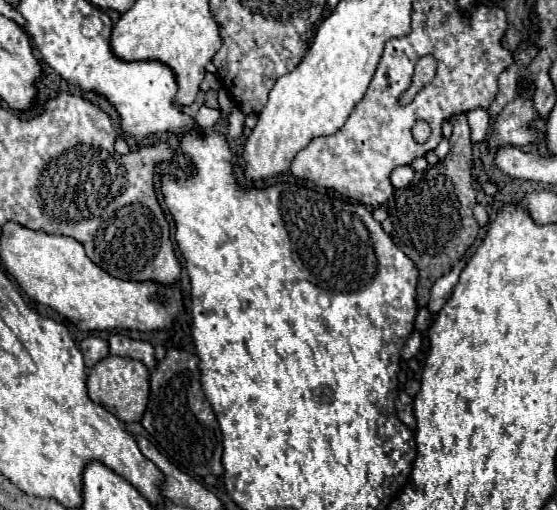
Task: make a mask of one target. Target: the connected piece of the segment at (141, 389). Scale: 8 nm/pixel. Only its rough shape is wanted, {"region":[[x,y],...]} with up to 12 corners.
{"region":[[108,356],[88,376],[88,396],[122,422],[140,422],[150,370]]}

